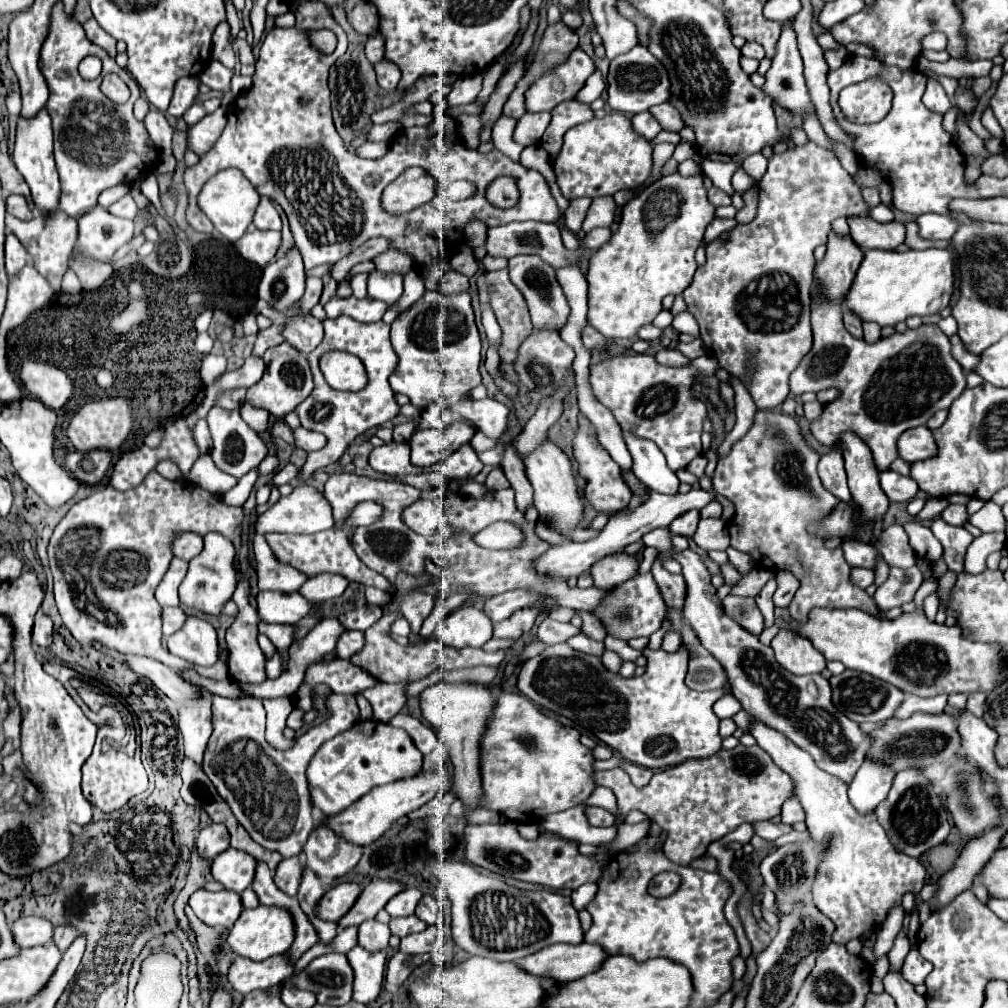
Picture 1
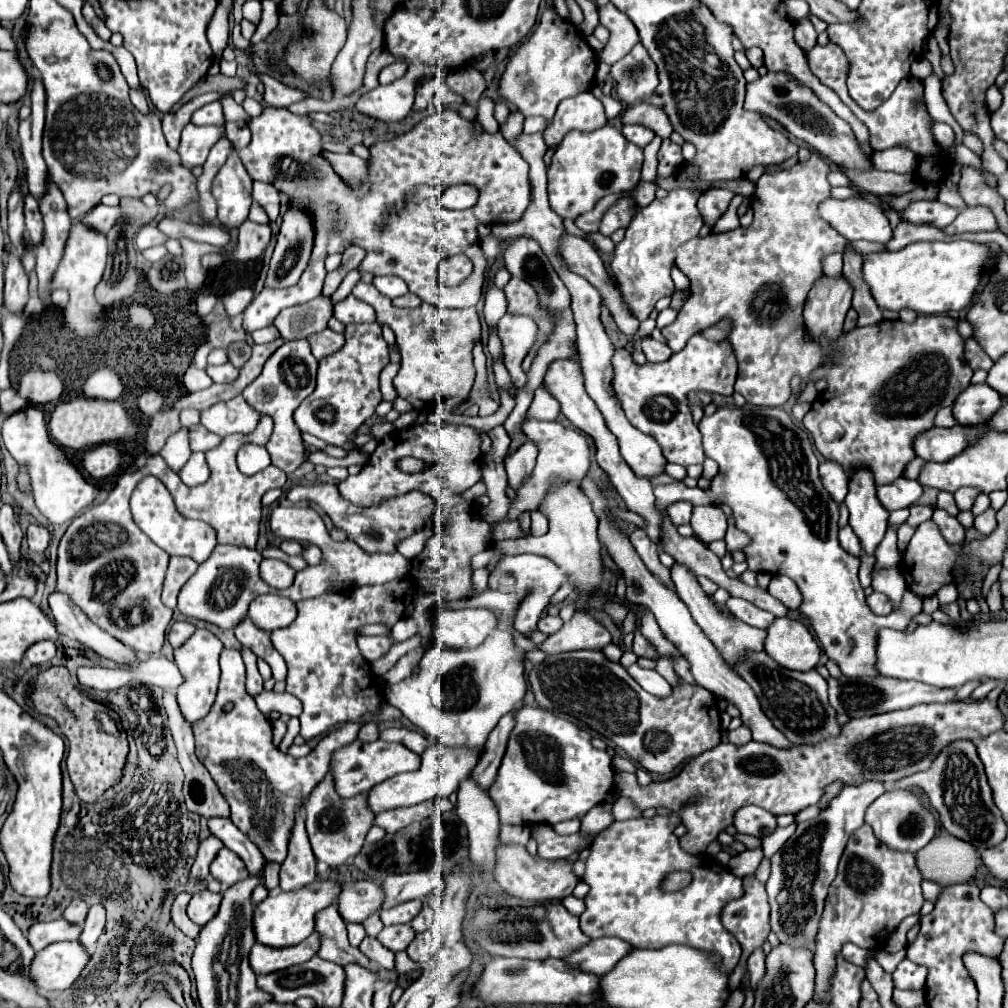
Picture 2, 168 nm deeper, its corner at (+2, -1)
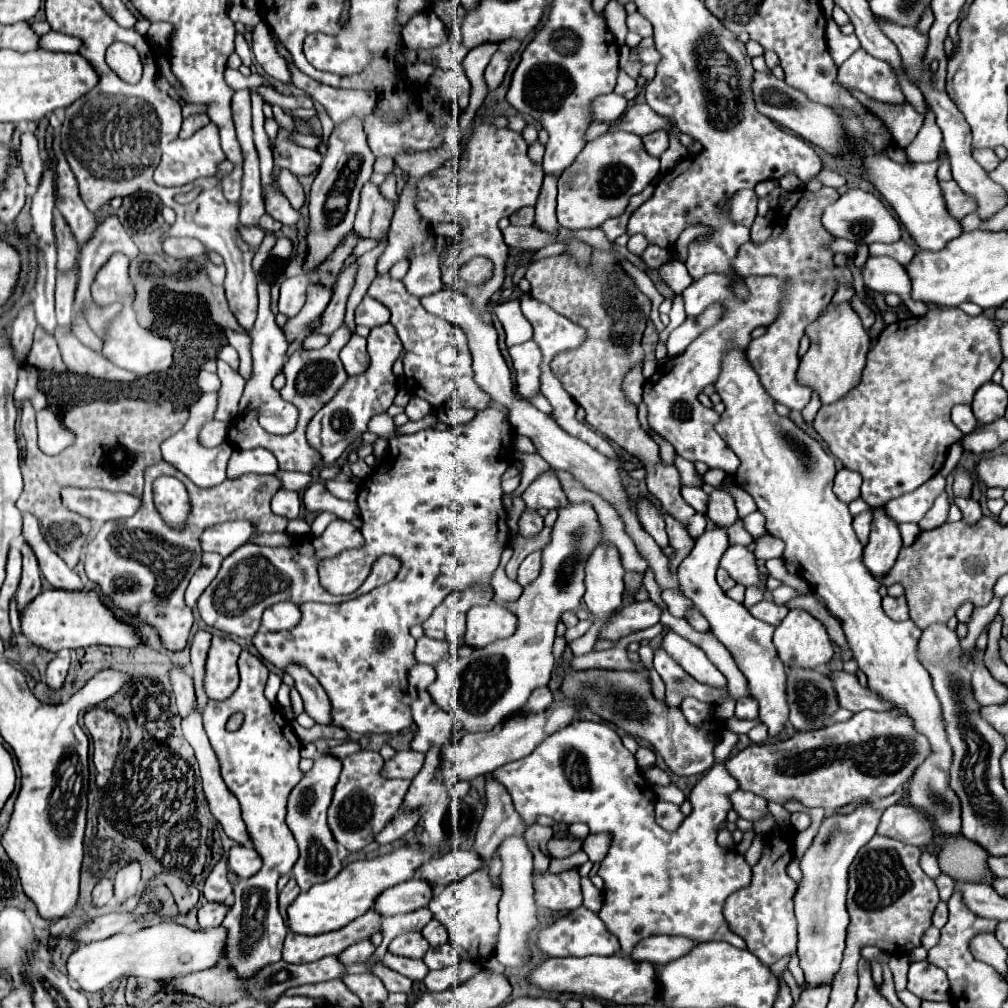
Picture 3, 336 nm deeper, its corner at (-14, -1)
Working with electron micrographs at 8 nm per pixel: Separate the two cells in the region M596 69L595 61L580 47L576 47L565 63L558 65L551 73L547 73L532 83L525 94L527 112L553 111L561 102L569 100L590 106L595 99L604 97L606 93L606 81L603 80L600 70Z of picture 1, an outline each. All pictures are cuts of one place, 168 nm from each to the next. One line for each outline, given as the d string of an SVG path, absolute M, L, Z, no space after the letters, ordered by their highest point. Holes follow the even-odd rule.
M576 47L565 63L532 83L525 94L527 112L553 111L561 102L575 100L596 69L595 61Z
M595 70L594 74L586 80L585 85L575 95L575 101L589 105L598 97L604 97L606 93L606 81L603 80L600 70Z

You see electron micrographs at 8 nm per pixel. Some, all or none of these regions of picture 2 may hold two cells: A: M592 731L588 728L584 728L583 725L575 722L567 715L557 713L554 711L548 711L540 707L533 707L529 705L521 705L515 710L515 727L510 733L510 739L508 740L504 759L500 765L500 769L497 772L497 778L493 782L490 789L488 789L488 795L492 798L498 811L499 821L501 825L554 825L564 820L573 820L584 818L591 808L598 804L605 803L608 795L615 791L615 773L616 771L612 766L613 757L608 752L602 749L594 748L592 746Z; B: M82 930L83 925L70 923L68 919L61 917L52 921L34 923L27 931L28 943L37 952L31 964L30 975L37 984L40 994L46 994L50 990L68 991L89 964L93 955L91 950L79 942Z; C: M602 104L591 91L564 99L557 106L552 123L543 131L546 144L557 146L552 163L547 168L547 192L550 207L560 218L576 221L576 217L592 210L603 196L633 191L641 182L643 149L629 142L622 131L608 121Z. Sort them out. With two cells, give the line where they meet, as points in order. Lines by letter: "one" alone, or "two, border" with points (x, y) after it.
A: one
B: two, border (78, 940), (55, 941), (37, 952)
C: two, border (609, 122), (591, 131), (572, 129), (558, 145)

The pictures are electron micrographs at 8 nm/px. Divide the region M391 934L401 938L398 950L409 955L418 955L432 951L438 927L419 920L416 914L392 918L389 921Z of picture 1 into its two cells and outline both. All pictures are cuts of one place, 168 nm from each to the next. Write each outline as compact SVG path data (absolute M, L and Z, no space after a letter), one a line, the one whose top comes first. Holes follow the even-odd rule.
M416 914L392 918L389 922L391 934L394 934L399 938L410 936L412 933L421 933L421 931L428 928L426 922L419 920L419 917L417 917Z
M430 925L430 927L421 931L421 933L412 933L410 936L401 937L397 949L401 953L407 953L409 955L429 953L428 951L433 950L432 945L434 945L436 933L438 933L438 927L436 925Z

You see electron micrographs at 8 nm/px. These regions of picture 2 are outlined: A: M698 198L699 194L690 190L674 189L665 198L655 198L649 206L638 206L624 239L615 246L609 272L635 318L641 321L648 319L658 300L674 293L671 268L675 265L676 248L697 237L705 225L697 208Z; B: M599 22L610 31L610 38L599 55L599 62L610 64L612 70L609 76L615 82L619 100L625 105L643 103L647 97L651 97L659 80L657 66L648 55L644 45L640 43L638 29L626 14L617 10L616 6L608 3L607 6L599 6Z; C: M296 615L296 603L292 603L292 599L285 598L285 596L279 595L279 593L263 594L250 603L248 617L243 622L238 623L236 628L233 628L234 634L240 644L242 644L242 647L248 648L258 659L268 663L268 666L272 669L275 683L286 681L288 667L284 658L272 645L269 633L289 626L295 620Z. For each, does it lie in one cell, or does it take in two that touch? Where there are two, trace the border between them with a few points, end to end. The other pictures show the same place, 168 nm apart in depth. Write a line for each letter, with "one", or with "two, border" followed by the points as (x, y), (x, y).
A: one
B: two, border (639, 43), (636, 43), (612, 66)
C: two, border (249, 617), (256, 626), (268, 633)

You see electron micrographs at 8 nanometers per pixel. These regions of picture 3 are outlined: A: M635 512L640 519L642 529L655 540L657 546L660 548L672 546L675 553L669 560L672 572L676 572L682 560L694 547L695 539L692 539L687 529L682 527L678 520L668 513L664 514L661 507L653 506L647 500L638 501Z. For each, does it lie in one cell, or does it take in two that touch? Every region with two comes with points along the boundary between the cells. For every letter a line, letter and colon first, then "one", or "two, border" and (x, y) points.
A: two, border (664, 514), (662, 518), (669, 544)

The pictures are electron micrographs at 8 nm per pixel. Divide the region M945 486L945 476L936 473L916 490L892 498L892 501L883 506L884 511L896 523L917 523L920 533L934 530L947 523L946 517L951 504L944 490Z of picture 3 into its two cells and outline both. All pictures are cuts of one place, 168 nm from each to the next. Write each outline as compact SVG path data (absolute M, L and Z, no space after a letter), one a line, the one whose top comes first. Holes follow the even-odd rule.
M936 473L916 490L902 494L900 497L892 498L892 501L883 506L884 511L896 523L918 523L926 515L926 512L932 508L936 498L945 491L945 486L945 476Z
M944 491L936 498L936 501L933 502L932 508L930 508L930 510L926 512L926 515L921 518L920 522L917 523L920 527L920 533L934 530L938 528L938 526L941 526L941 524L947 523L946 517L948 517L950 506L948 495Z

